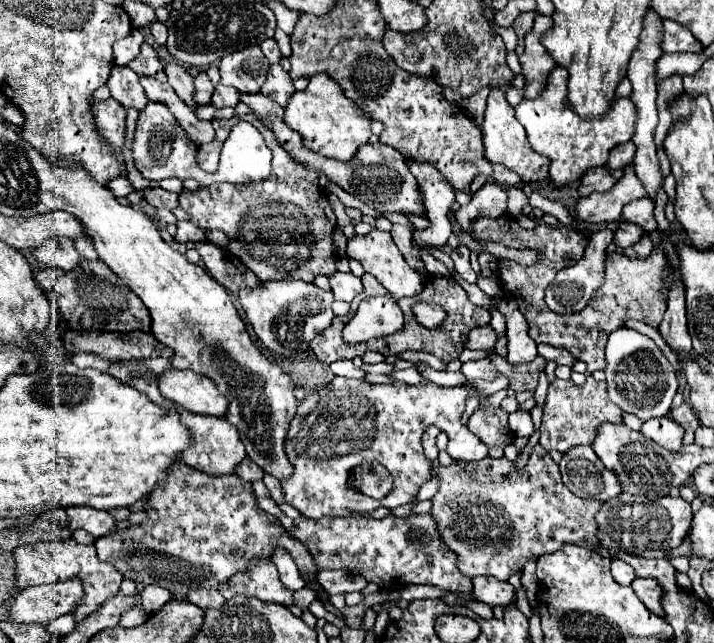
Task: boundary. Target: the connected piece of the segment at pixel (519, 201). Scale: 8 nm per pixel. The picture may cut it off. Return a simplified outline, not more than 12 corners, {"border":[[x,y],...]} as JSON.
{"border":[[509,187],[507,211],[511,216],[521,214],[529,203],[520,187]]}

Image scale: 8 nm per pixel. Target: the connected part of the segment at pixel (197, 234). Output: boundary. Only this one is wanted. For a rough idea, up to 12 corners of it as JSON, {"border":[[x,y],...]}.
{"border":[[178,221],[178,243],[204,241],[204,231],[192,221]]}

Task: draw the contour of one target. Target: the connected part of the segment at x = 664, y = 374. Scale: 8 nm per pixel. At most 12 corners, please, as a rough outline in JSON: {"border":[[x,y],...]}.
{"border":[[608,335],[608,397],[642,421],[666,417],[676,371],[650,337]]}

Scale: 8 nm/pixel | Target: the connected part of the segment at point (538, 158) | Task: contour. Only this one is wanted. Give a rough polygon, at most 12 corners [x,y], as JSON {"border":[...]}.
{"border":[[502,89],[490,91],[484,157],[524,183],[544,181],[536,153]]}

